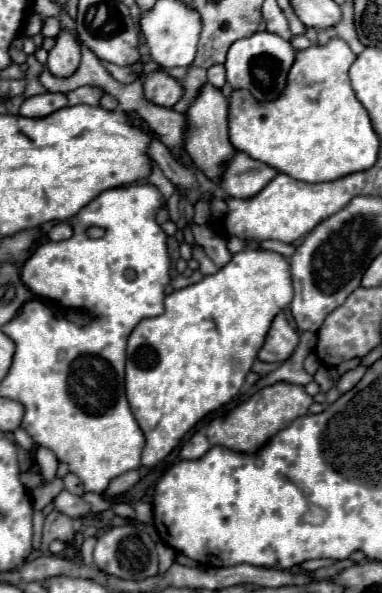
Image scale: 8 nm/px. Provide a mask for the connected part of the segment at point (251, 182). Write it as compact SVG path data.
M236 152L236 156L228 162L228 168L224 170L220 186L232 198L246 200L256 196L276 174L278 172L272 166L252 160L242 152Z

